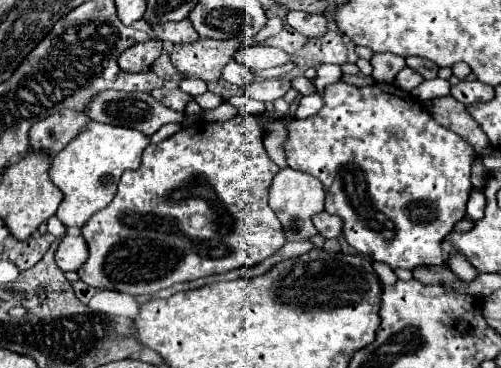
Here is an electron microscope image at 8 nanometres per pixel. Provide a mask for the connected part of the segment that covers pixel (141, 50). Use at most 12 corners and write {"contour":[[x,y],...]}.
{"contour":[[149,38],[119,56],[119,68],[145,72],[161,54],[163,40]]}

